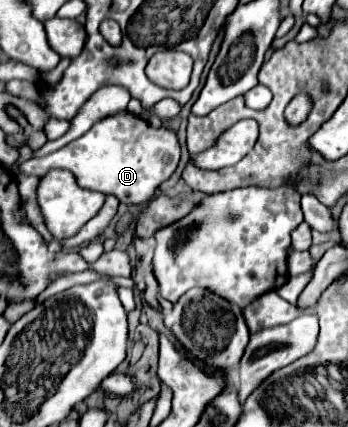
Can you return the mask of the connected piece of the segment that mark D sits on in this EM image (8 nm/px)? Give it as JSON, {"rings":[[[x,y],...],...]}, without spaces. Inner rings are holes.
{"rings":[[[121,110],[107,118],[101,118],[91,126],[87,134],[69,142],[61,150],[43,158],[31,158],[21,166],[21,174],[45,176],[51,168],[69,170],[77,184],[85,190],[95,190],[115,196],[121,204],[147,204],[155,190],[171,178],[181,158],[181,146],[177,134],[169,128],[153,128],[143,118]]]}

